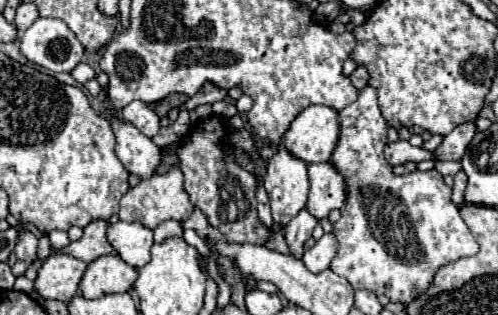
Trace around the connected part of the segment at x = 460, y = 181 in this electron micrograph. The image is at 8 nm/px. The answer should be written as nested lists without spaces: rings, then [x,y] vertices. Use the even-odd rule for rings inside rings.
[[[459,171],[453,179],[455,179],[455,183],[453,183],[453,203],[461,207],[461,205],[465,203],[465,201],[463,201],[463,193],[465,193],[467,177],[465,177],[465,173],[463,173],[463,171]]]

